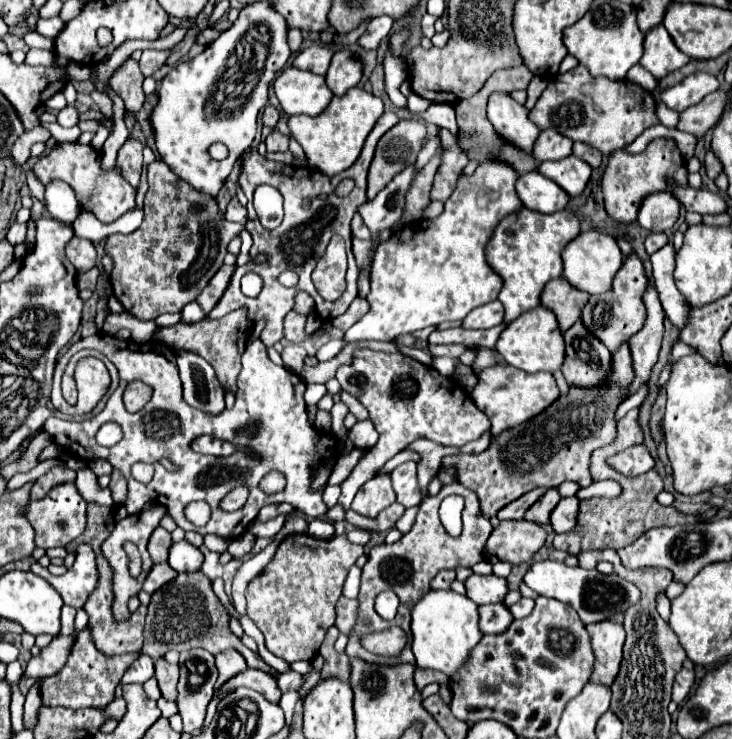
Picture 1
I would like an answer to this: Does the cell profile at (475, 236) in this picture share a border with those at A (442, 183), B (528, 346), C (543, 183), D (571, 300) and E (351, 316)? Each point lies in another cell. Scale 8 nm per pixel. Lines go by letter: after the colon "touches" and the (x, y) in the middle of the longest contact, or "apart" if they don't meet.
A: touches (453, 189)
B: apart
C: touches (517, 194)
D: apart
E: touches (362, 315)

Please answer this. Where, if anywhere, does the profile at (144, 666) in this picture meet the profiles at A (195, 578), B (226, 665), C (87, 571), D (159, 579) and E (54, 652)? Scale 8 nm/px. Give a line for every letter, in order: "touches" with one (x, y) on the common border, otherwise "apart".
A: touches (148, 656)
B: apart
C: apart
D: apart
E: apart

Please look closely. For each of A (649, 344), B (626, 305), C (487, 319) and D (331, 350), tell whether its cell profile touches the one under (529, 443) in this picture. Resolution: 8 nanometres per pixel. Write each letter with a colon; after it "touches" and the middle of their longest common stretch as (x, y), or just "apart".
A: touches (631, 367)
B: touches (619, 346)
C: apart
D: apart

